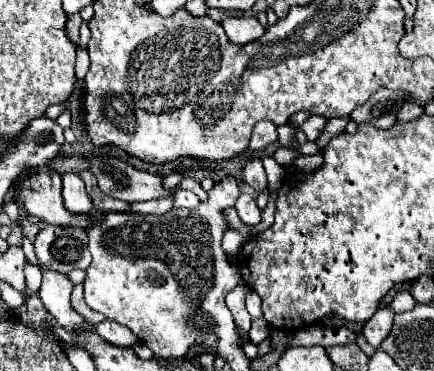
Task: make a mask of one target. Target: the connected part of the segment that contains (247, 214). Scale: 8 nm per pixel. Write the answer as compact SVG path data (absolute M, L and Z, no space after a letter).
M242 193L242 195L238 197L238 201L236 201L236 211L238 211L240 219L242 219L246 225L256 225L256 223L260 223L260 219L262 219L262 211L258 209L256 201L254 201L250 195L246 195L246 193Z

